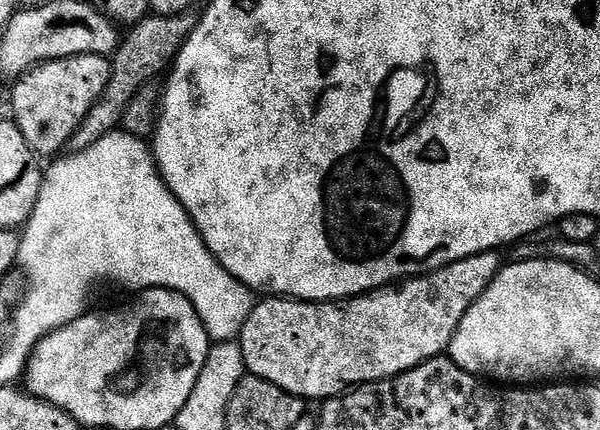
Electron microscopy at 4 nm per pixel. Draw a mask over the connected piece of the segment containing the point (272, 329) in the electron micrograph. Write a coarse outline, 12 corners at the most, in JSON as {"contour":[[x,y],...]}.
{"contour":[[498,250],[346,301],[267,297],[246,370],[304,401],[450,348]]}

